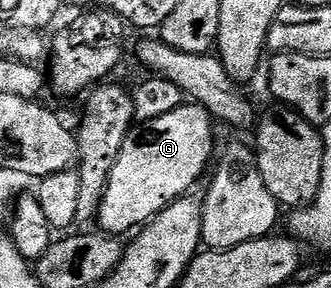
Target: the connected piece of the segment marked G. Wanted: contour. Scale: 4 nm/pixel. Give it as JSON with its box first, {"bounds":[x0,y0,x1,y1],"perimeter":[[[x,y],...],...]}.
{"bounds":[96,103,216,235],"perimeter":[[[184,103],[176,107],[176,111],[168,111],[168,115],[160,115],[160,119],[135,124],[124,139],[124,147],[116,159],[116,167],[112,167],[102,206],[96,214],[97,228],[103,233],[123,235],[122,233],[136,228],[137,225],[145,226],[153,221],[159,211],[168,208],[177,197],[187,196],[193,190],[190,188],[201,179],[202,172],[211,168],[212,158],[215,156],[214,128],[216,122],[209,111],[203,105],[193,103]]]}

